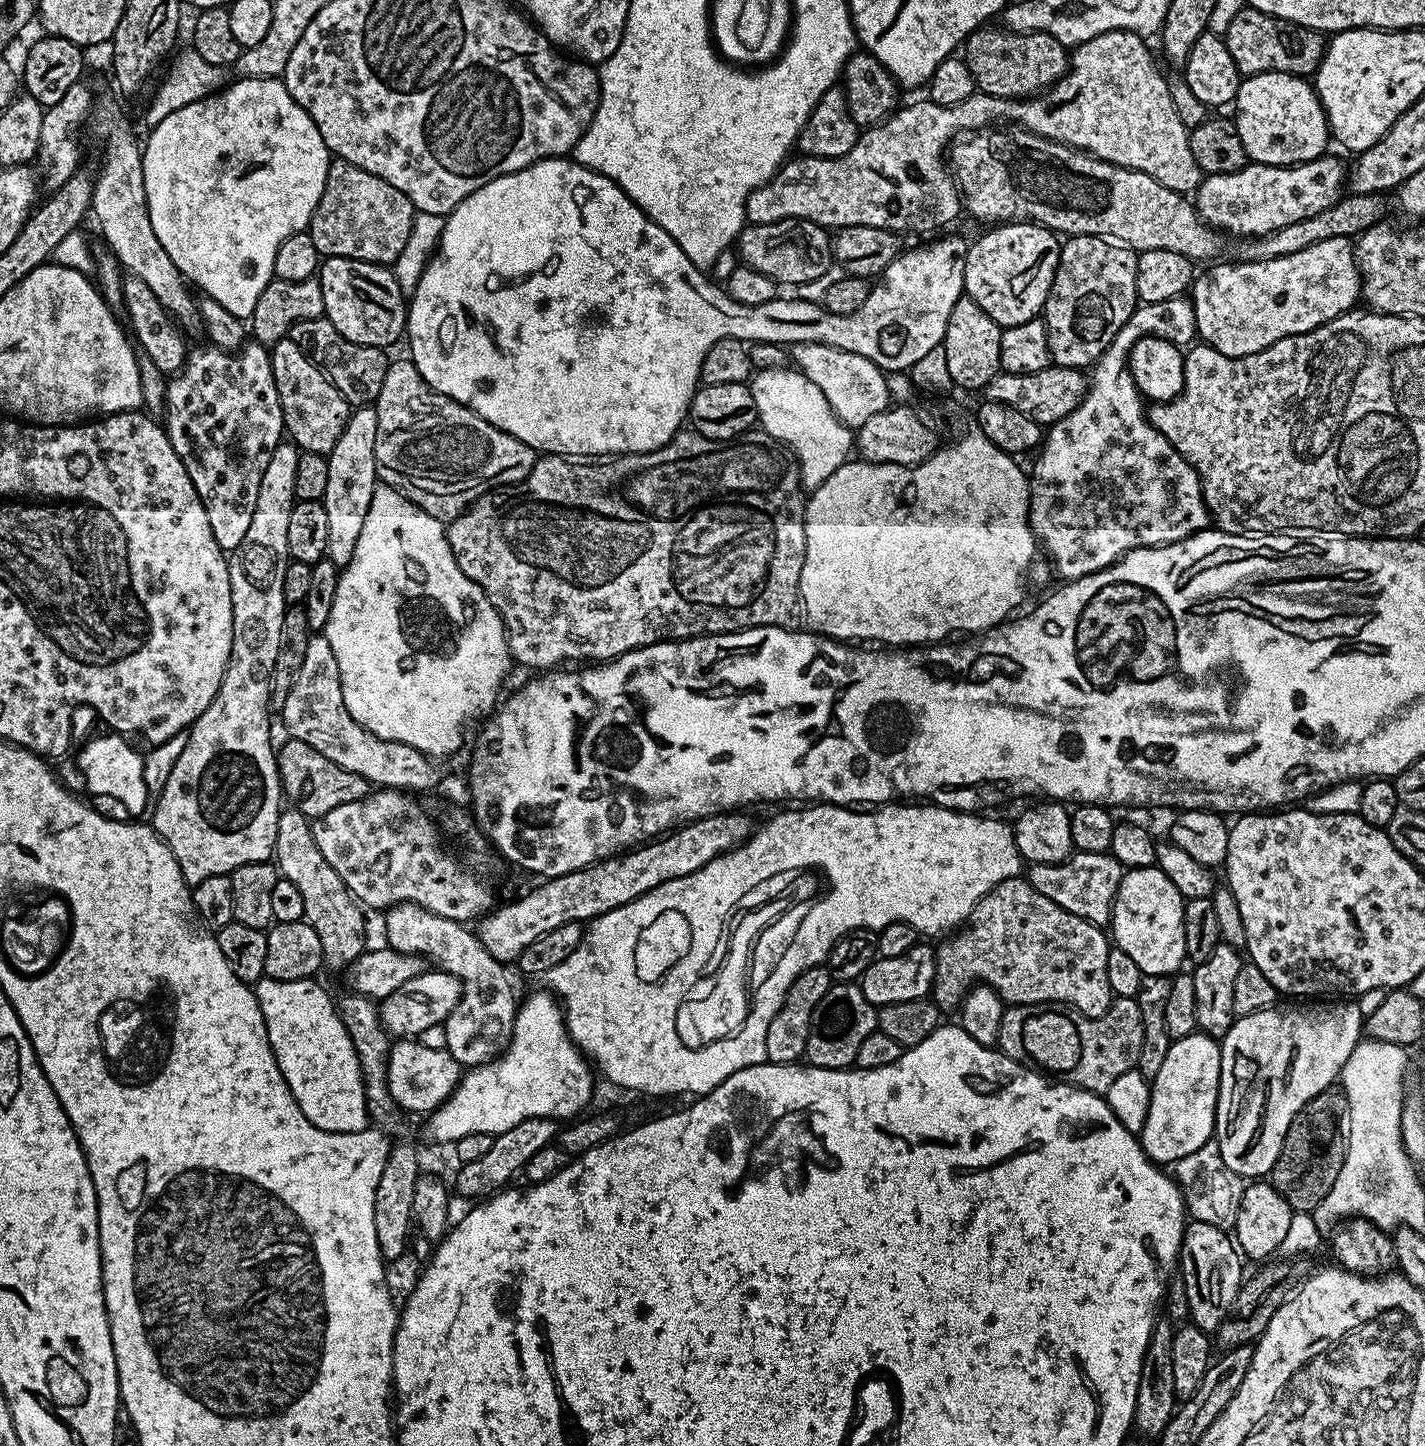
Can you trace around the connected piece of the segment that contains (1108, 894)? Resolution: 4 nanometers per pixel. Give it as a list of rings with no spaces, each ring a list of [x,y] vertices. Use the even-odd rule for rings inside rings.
[[[1073,851],[1072,855],[1060,864],[1031,865],[1027,869],[1026,879],[1030,886],[1034,886],[1034,890],[1038,890],[1038,894],[1046,894],[1046,898],[1062,906],[1062,910],[1070,910],[1070,914],[1088,920],[1091,924],[1108,926],[1112,922],[1114,898],[1118,894],[1118,886],[1125,871],[1124,865],[1112,856],[1111,851],[1102,854]]]

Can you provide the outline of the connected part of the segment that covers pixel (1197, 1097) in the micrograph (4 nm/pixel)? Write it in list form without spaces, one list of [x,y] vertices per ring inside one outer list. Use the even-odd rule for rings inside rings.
[[[1199,1030],[1191,1032],[1186,1038],[1172,1041],[1170,1050],[1166,1050],[1166,1059],[1156,1076],[1151,1077],[1150,1110],[1146,1114],[1146,1126],[1138,1134],[1140,1145],[1154,1164],[1175,1165],[1188,1154],[1202,1147],[1207,1140],[1213,1139],[1216,1131],[1216,1099],[1220,1097],[1220,1057],[1221,1041]]]

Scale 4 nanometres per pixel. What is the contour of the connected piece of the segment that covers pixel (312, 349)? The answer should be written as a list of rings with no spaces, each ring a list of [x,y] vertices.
[[[326,318],[298,322],[292,327],[290,338],[324,371],[334,387],[348,399],[349,405],[375,405],[382,382],[386,382],[386,370],[390,363],[389,353],[385,349],[350,342],[350,338],[338,334],[338,330],[334,330]]]

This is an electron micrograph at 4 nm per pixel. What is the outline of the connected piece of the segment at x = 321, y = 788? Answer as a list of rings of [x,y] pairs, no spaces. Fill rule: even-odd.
[[[291,738],[285,739],[285,741],[284,745],[279,745],[276,753],[276,770],[280,773],[280,786],[287,803],[291,807],[297,808],[302,815],[309,818],[324,816],[338,806],[346,806],[346,802],[358,802],[368,796],[370,785],[366,778],[362,778],[362,774],[354,774],[350,770],[338,766],[338,762],[330,762],[330,758],[326,758],[326,754],[318,754],[318,750],[314,750],[314,746],[306,746],[306,742]]]

